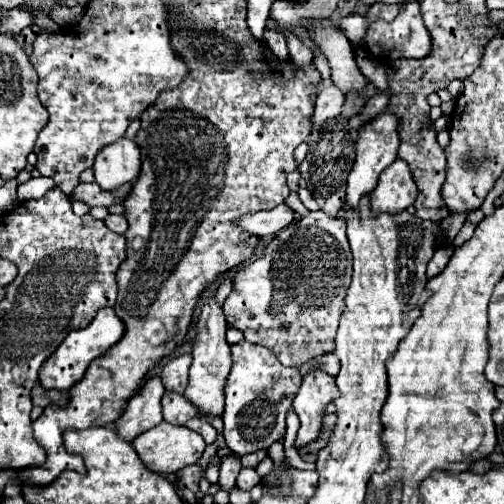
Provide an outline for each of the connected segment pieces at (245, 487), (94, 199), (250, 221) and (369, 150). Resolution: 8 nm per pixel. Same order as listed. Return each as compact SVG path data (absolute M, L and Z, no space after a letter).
M242 469L238 475L238 481L236 481L236 487L240 491L250 491L258 483L260 483L260 475L254 469Z
M78 183L76 189L74 189L74 193L70 195L70 199L82 201L82 203L86 203L86 205L90 205L90 207L96 207L96 205L100 205L100 207L110 207L110 205L116 203L116 199L118 199L118 203L120 203L120 201L128 195L130 189L132 189L132 183L124 185L122 189L118 189L118 191L114 191L114 193L106 193L106 191L100 189L98 183Z
M276 205L270 211L260 211L254 215L246 215L236 221L238 227L246 229L248 233L254 233L258 237L270 237L284 227L288 227L294 221L294 211L288 205Z
M388 111L374 117L358 133L360 133L360 139L358 139L358 145L356 145L356 161L354 161L354 167L348 175L348 187L346 187L346 199L344 199L346 209L356 209L358 201L376 187L380 173L396 161L396 151L398 151L398 145L400 145L396 117Z

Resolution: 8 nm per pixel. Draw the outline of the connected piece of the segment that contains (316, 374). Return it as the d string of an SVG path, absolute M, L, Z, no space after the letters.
M312 369L300 385L298 395L294 397L294 409L300 417L300 429L294 441L296 451L306 447L308 443L316 441L324 423L322 417L326 415L326 407L340 395L334 377L326 375L320 369Z

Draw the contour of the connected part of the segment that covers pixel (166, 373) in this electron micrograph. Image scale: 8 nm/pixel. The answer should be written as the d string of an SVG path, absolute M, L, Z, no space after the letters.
M180 355L168 361L166 367L160 369L160 379L166 387L166 391L174 391L174 393L184 393L186 385L188 385L188 369L190 369L190 359L186 359L188 355Z

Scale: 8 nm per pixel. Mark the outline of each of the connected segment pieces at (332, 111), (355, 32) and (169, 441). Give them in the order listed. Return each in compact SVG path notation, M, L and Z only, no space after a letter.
M336 85L326 87L318 99L316 99L316 113L314 113L314 127L322 127L324 121L334 119L336 115L340 115L340 109L344 105L344 95L340 93L340 89L336 89Z
M348 15L342 19L340 27L356 47L364 45L364 35L368 31L368 19L364 19L362 15Z
M162 421L154 429L138 435L132 441L132 447L136 449L136 453L142 459L146 469L150 469L154 473L168 475L168 473L178 473L180 469L198 463L202 453L204 453L204 449L206 449L206 443L204 443L204 439L198 433L190 431L188 427L178 427L178 425L170 425L170 423Z

